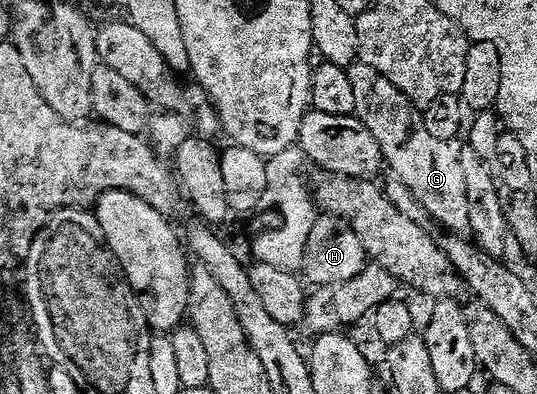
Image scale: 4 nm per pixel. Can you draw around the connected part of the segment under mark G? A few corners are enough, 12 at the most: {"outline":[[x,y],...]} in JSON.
{"outline":[[380,70],[348,71],[354,116],[431,221],[469,233],[459,149]]}

